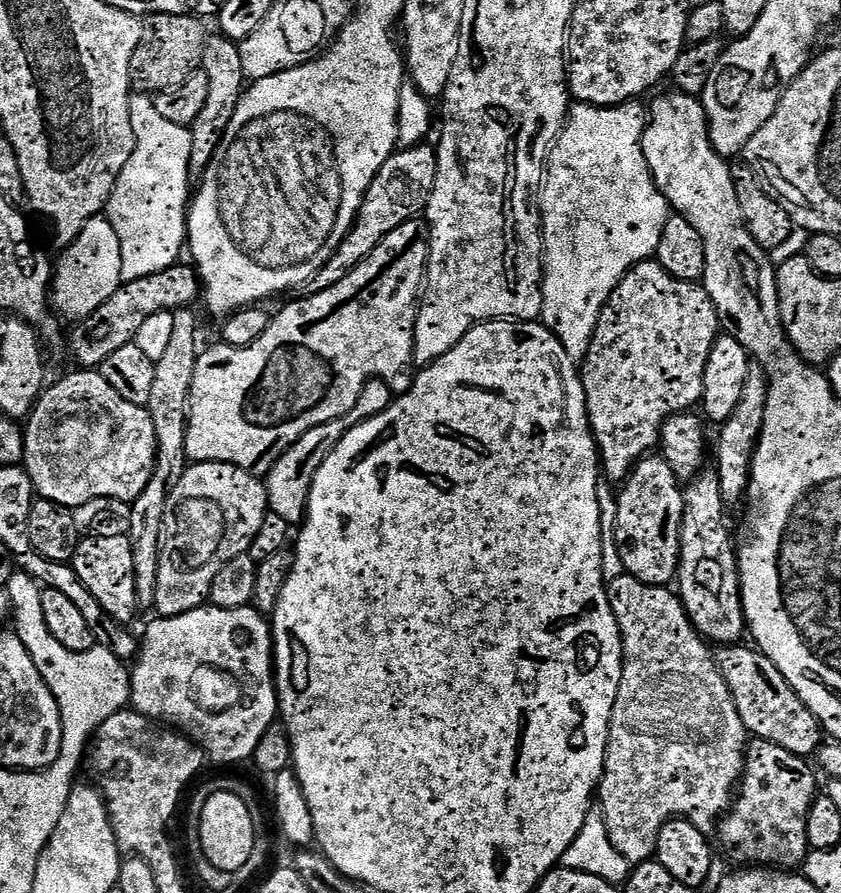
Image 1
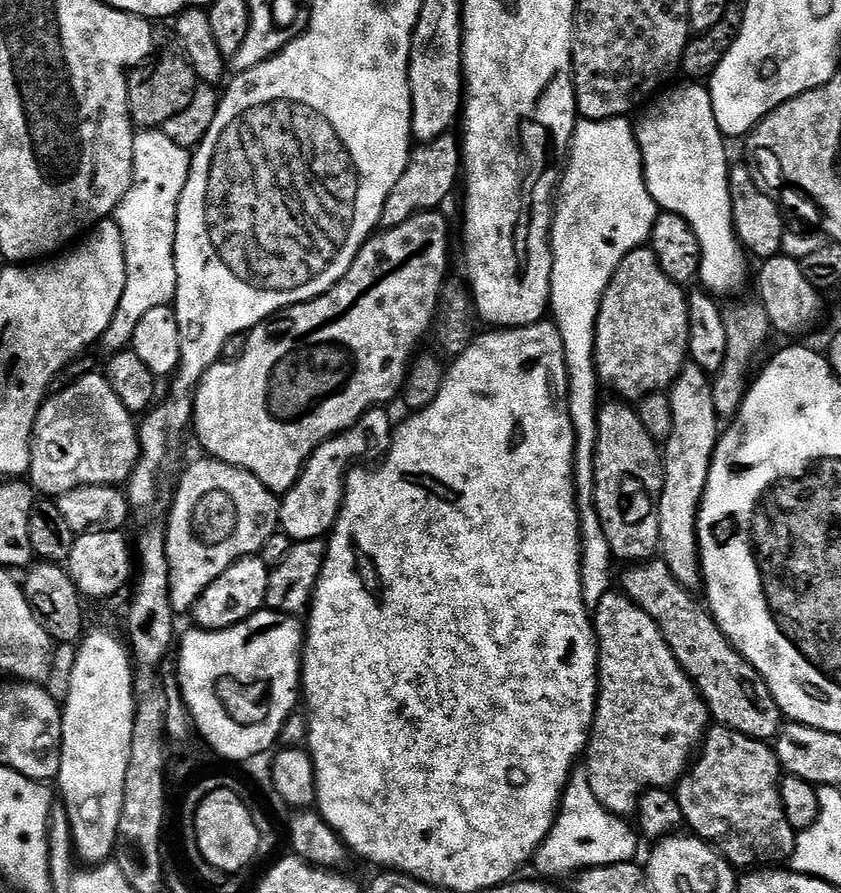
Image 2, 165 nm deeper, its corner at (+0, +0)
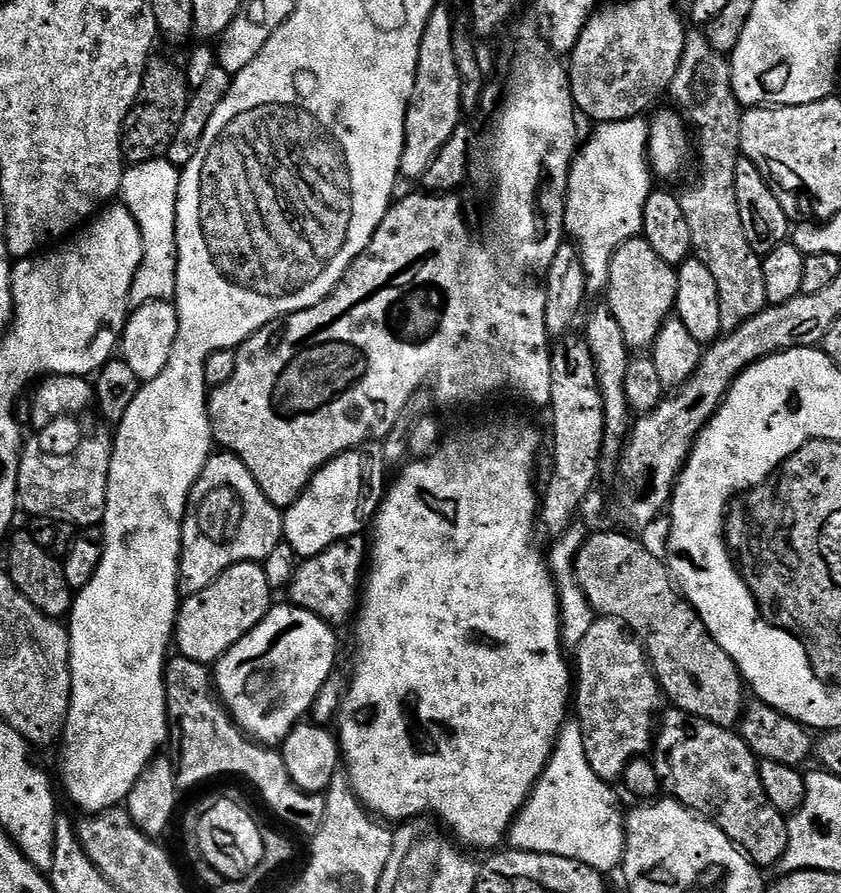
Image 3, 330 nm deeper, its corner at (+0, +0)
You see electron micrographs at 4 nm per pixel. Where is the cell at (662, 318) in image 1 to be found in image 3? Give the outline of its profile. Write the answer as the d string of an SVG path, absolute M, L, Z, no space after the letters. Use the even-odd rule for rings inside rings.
M643 238L628 240L614 254L608 271L606 306L618 318L622 326L622 338L626 338L629 349L651 349L658 338L658 330L673 315L676 306L676 268L662 262L654 254L654 246Z

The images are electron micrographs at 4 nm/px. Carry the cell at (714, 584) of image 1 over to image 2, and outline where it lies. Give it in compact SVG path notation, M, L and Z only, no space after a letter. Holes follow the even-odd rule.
M691 362L685 363L667 393L672 407L673 428L662 448L664 485L660 499L660 552L670 566L670 574L683 588L699 589L700 543L696 533L696 519L706 490L716 441L722 435L722 421L714 410L713 377Z

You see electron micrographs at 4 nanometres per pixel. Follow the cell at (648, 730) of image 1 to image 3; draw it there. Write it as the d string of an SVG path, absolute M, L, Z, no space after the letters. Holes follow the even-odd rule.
M596 618L593 625L590 626L590 630L587 631L586 638L583 638L581 644L574 649L574 655L576 655L576 660L574 656L574 716L580 723L582 738L585 740L586 758L589 760L594 772L598 774L598 778L607 782L619 781L623 777L628 764L635 760L636 757L643 757L653 747L654 729L657 727L658 713L661 711L660 700L662 704L660 683L657 682L655 674L652 673L652 666L649 664L648 656L644 652L644 645L618 620Z

